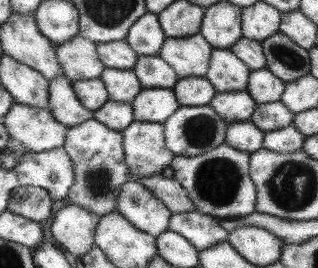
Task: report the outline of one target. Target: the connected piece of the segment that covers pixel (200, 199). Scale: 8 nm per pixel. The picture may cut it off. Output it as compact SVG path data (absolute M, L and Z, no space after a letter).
M224 142L196 156L173 155L169 168L174 171L174 180L178 181L186 191L194 208L202 214L220 219L232 219L248 216L255 211L255 186L249 177L249 153L238 151Z

